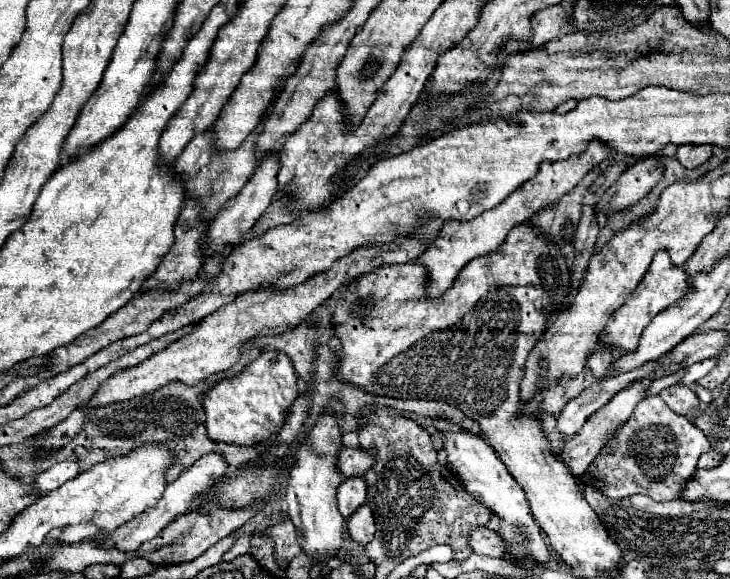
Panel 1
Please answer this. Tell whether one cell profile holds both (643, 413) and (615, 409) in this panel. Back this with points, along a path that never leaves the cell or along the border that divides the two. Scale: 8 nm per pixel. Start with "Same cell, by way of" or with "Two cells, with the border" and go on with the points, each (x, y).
Two cells, with the border (632, 414), (634, 408), (636, 408), (636, 406), (646, 397)

